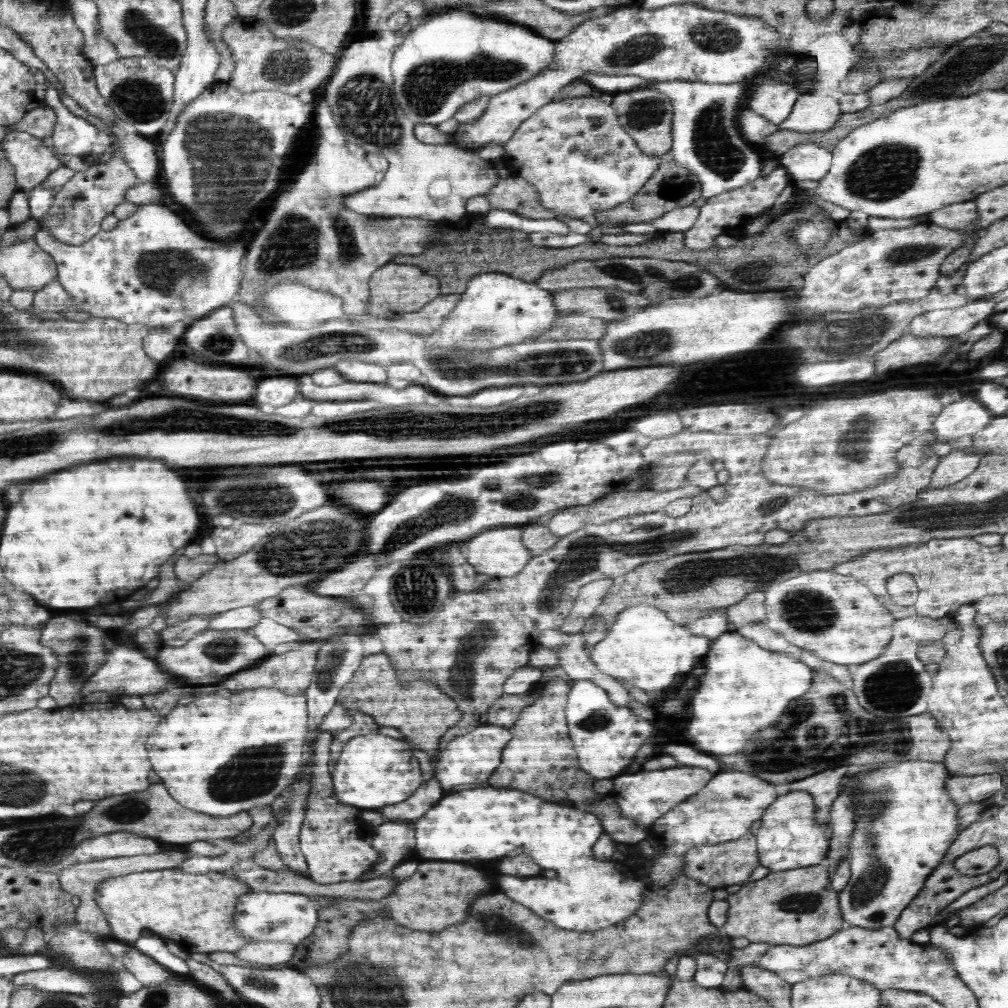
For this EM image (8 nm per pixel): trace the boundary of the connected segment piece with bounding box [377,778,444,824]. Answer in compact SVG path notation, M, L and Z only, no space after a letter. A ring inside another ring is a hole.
M432 778L424 788L418 788L405 802L378 810L378 820L386 822L406 822L408 820L411 824L416 824L416 819L428 813L443 796L440 783Z

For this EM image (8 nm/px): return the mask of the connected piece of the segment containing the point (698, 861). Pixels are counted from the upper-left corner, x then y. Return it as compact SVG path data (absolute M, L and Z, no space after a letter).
M750 832L736 841L722 842L718 845L703 845L690 848L686 852L684 874L711 889L725 888L732 884L744 883L750 873L759 865L756 836Z

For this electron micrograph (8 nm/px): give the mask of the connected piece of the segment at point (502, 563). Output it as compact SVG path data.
M518 526L492 528L468 542L466 560L480 574L511 577L518 574L532 558L531 552L523 545Z

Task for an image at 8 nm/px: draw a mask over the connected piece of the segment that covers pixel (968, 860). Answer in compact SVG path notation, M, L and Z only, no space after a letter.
M984 846L956 858L954 867L958 873L966 876L978 876L990 872L995 866L1000 864L998 849L992 846Z

